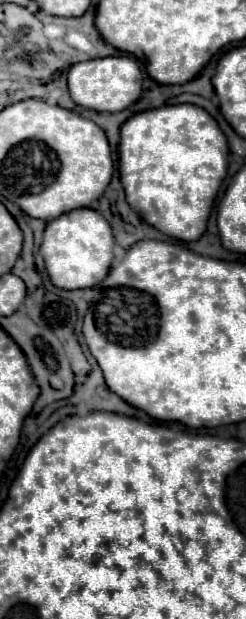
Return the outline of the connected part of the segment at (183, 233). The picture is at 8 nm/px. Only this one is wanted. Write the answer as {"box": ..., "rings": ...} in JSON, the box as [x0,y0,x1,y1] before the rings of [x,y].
{"box":[120,104,228,242],"rings":[[[194,104],[140,112],[120,128],[120,184],[130,208],[162,234],[194,242],[206,232],[216,194],[228,172],[228,144],[216,120]]]}

